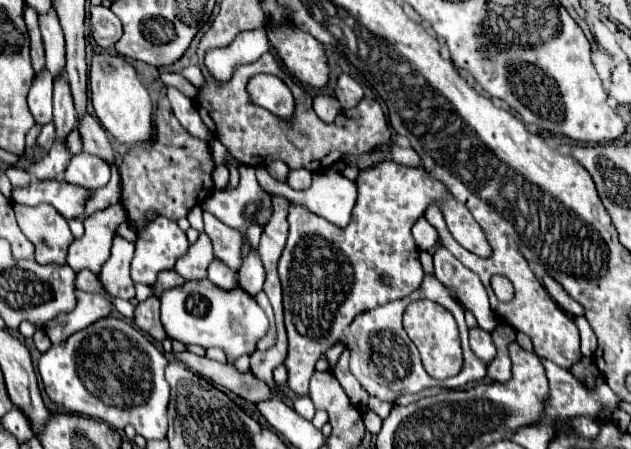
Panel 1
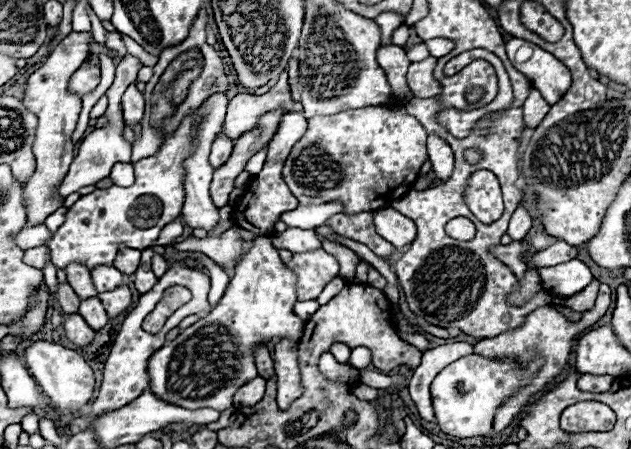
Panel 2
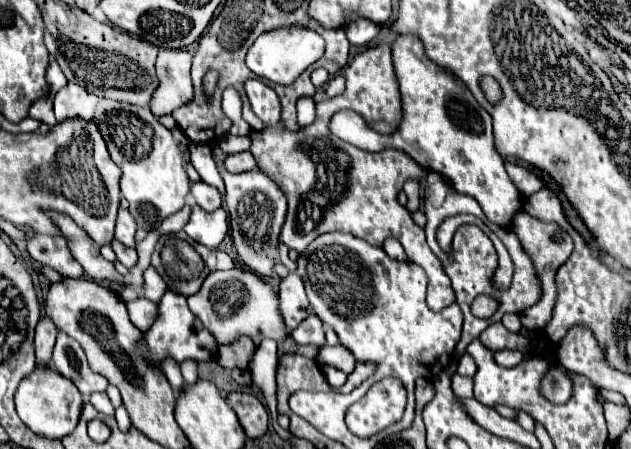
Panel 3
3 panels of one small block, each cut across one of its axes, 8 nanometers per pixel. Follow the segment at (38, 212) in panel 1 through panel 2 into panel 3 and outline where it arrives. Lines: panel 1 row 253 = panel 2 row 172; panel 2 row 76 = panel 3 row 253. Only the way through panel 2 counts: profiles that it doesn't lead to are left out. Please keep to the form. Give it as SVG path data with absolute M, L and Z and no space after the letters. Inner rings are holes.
M32 234L26 240L26 250L36 262L54 268L64 278L80 278L84 274L82 266L72 258L72 254L68 254L68 244L62 236Z

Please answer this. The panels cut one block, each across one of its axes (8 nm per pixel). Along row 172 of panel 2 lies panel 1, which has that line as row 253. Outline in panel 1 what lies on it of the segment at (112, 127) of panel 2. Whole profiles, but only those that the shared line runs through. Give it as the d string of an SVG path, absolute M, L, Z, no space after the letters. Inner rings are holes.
M112 204L102 212L96 212L92 218L84 220L84 236L74 240L68 248L66 264L74 270L80 272L82 268L92 270L94 274L100 272L100 266L108 260L114 230L126 220L126 210L124 206Z

